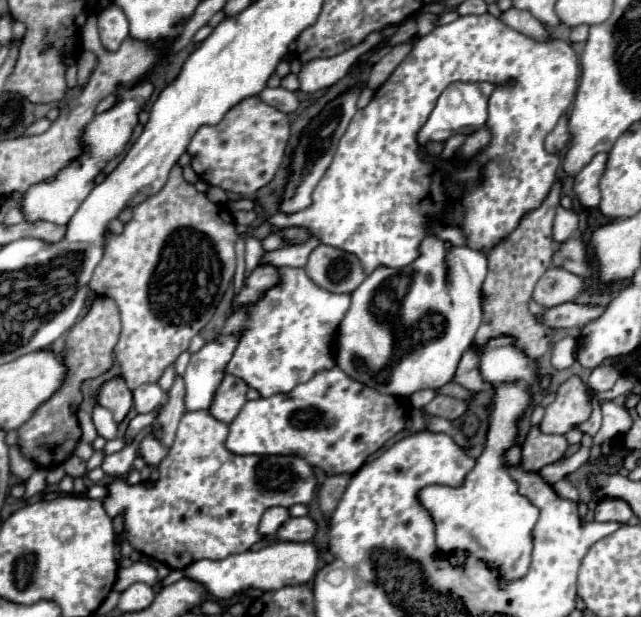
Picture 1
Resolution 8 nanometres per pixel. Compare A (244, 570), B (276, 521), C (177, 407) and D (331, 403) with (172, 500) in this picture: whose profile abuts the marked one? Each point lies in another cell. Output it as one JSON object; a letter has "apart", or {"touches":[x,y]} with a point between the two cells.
{"A":{"touches":[216,559]},"B":{"touches":[263,514]},"C":{"touches":[177,428]},"D":{"touches":[265,454]}}

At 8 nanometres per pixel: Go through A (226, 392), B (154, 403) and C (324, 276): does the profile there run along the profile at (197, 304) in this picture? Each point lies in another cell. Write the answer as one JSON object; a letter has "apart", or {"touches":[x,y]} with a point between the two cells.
{"A":"apart","B":{"touches":[145,383]},"C":"apart"}

